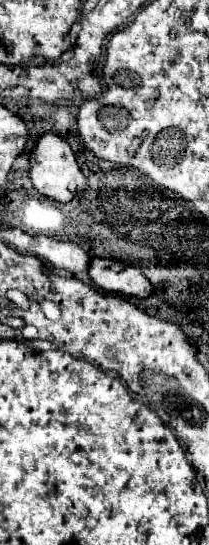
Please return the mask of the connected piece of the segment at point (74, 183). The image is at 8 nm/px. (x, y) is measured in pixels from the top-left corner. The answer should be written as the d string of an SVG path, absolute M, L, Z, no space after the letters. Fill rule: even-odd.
M43 135L37 143L37 149L33 151L33 167L29 169L29 177L33 181L33 187L49 199L55 199L59 203L69 203L73 197L83 193L87 189L87 179L81 173L77 159L73 155L73 149L63 141L59 135Z

